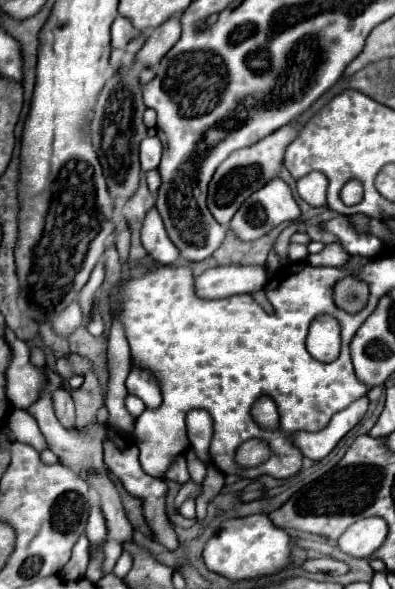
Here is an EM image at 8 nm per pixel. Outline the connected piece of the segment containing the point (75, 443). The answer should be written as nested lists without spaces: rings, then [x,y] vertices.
[[[46,384],[38,396],[38,400],[28,408],[28,412],[36,418],[40,432],[44,434],[48,448],[60,456],[60,462],[74,468],[76,472],[80,472],[84,476],[84,470],[88,468],[104,468],[104,460],[102,460],[102,442],[106,438],[106,428],[100,424],[94,424],[88,430],[66,430],[56,418],[54,408],[52,408],[52,388],[50,384]]]

